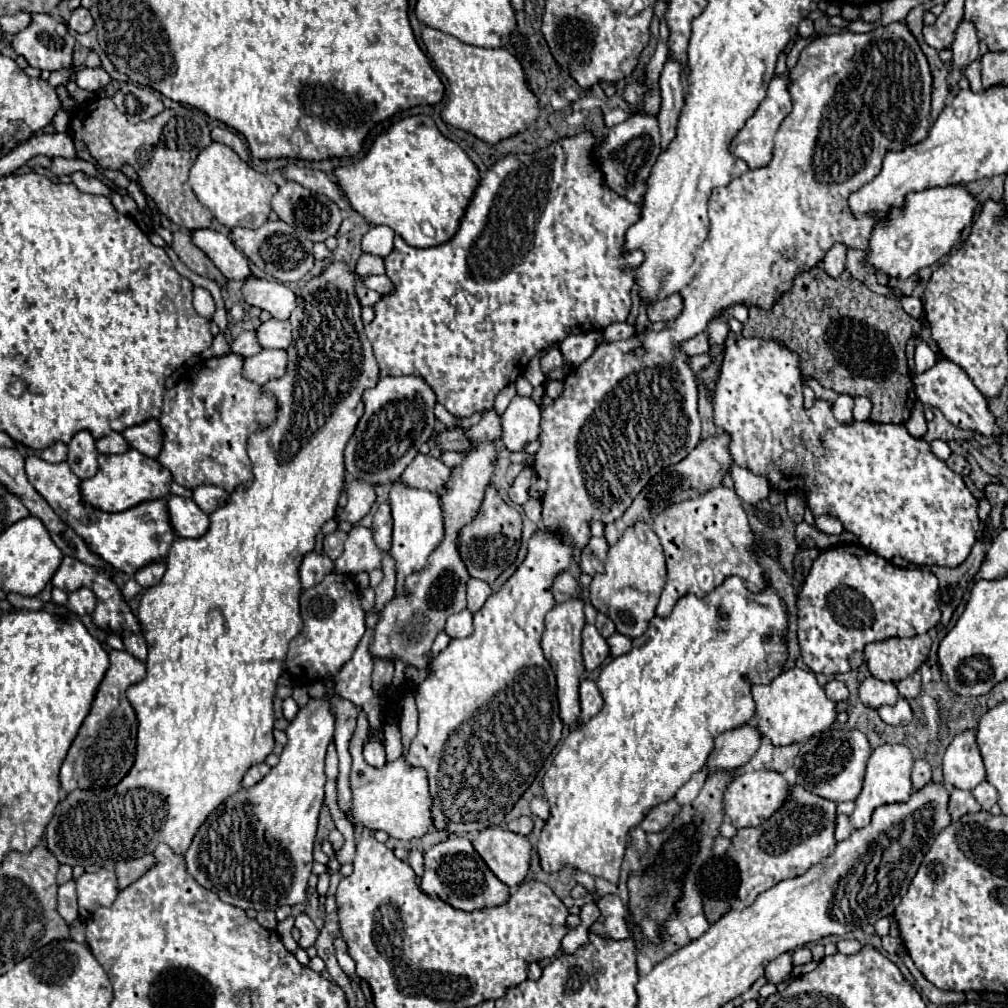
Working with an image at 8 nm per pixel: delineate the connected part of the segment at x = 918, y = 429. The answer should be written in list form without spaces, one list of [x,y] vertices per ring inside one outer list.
[[[919,402],[911,412],[911,418],[905,422],[905,428],[913,438],[923,438],[927,432],[927,422],[925,422],[924,406]]]

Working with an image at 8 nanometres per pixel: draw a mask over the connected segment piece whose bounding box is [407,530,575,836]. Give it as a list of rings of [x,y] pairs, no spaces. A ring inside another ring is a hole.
[[[537,530],[529,538],[527,556],[515,574],[473,614],[475,632],[465,638],[453,638],[449,646],[435,656],[431,676],[415,690],[419,730],[409,746],[407,762],[411,766],[423,766],[429,772],[437,830],[461,836],[499,826],[561,740],[563,724],[557,706],[557,684],[541,650],[541,634],[545,614],[555,606],[551,584],[557,574],[571,568],[573,552],[575,544],[563,530]],[[461,728],[463,738],[453,738]]]

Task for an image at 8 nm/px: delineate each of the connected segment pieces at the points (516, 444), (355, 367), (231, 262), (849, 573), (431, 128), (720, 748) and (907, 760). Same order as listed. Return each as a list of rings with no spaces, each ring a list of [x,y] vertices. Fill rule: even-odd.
[[[515,396],[501,416],[501,428],[503,428],[501,440],[505,448],[509,452],[517,452],[523,450],[527,444],[535,442],[541,432],[539,420],[541,420],[539,406],[531,398]]]
[[[333,262],[325,272],[321,272],[319,276],[313,276],[313,278],[303,286],[303,290],[299,290],[297,308],[293,310],[293,314],[291,314],[291,318],[289,318],[289,322],[291,322],[291,326],[293,326],[293,344],[291,344],[291,348],[287,348],[287,354],[289,354],[287,372],[285,372],[283,378],[273,380],[273,382],[267,382],[267,384],[263,386],[263,390],[269,390],[269,392],[273,392],[273,394],[277,396],[277,400],[279,400],[279,412],[277,412],[275,422],[273,422],[267,430],[257,430],[257,432],[251,434],[249,446],[247,446],[247,452],[249,452],[249,458],[251,458],[251,464],[253,464],[253,474],[255,474],[253,482],[251,482],[249,488],[245,488],[245,490],[235,490],[235,492],[231,492],[229,502],[225,502],[223,506],[219,506],[219,508],[209,516],[209,518],[211,518],[211,526],[209,526],[209,532],[207,532],[205,536],[201,536],[201,538],[197,538],[197,540],[189,540],[189,538],[183,540],[183,538],[177,538],[177,540],[173,542],[171,550],[169,550],[169,556],[167,556],[167,572],[165,572],[163,580],[161,580],[157,586],[153,586],[153,588],[149,588],[149,590],[143,592],[141,602],[139,602],[137,618],[139,618],[139,624],[141,624],[141,630],[143,630],[143,636],[145,636],[145,642],[147,642],[147,650],[149,650],[147,662],[145,662],[145,664],[147,664],[147,676],[145,676],[141,682],[137,682],[135,686],[129,686],[127,692],[125,692],[125,694],[127,694],[127,700],[131,702],[131,706],[133,706],[133,710],[135,710],[135,714],[137,714],[137,752],[135,752],[135,762],[133,762],[131,770],[127,772],[127,776],[125,776],[119,784],[115,784],[113,788],[73,790],[73,792],[69,792],[69,794],[65,796],[65,800],[61,800],[61,804],[55,808],[55,814],[53,814],[53,818],[49,820],[49,824],[47,824],[47,828],[45,828],[45,840],[47,840],[49,852],[57,858],[59,864],[69,864],[71,868],[75,868],[75,866],[87,868],[87,866],[105,866],[105,862],[109,862],[109,864],[127,862],[127,860],[133,860],[133,858],[141,858],[141,856],[145,856],[145,854],[151,854],[151,852],[155,850],[155,846],[161,844],[161,842],[167,844],[175,854],[183,854],[183,852],[189,848],[189,844],[191,844],[191,840],[193,840],[193,834],[195,834],[195,832],[199,830],[199,826],[209,818],[209,814],[211,814],[223,800],[227,800],[229,796],[233,796],[233,794],[239,792],[239,788],[241,788],[241,778],[245,776],[245,772],[247,772],[253,764],[265,762],[265,758],[273,752],[273,744],[275,744],[275,740],[273,740],[273,720],[275,720],[275,718],[273,718],[273,696],[275,696],[275,688],[277,688],[277,678],[279,678],[279,674],[281,674],[281,670],[283,670],[283,660],[285,660],[285,656],[287,656],[289,642],[303,630],[303,620],[301,620],[301,616],[299,616],[299,594],[301,594],[301,584],[299,584],[299,560],[303,560],[303,556],[315,548],[315,536],[321,532],[321,526],[323,526],[327,520],[331,520],[331,518],[335,516],[337,500],[339,500],[339,494],[341,494],[343,482],[345,482],[345,478],[343,478],[343,474],[345,474],[343,452],[345,452],[347,440],[351,438],[351,432],[355,432],[355,424],[359,422],[359,416],[363,414],[363,400],[361,400],[361,394],[363,394],[363,390],[373,388],[373,386],[377,384],[377,380],[379,380],[379,366],[377,366],[377,362],[375,362],[371,344],[365,340],[365,332],[363,332],[363,324],[361,324],[361,306],[359,306],[359,300],[357,300],[355,290],[353,290],[353,282],[355,282],[355,280],[359,280],[359,278],[355,276],[355,272],[349,272],[347,264],[343,264],[343,262]]]
[[[205,228],[205,230],[193,232],[193,242],[203,252],[207,252],[207,256],[213,260],[213,264],[221,270],[221,274],[227,280],[243,282],[251,276],[245,254],[241,250],[237,250],[225,234]]]
[[[839,544],[837,548],[821,552],[797,594],[799,608],[799,646],[803,662],[825,676],[851,672],[863,664],[863,650],[869,642],[887,640],[891,636],[917,636],[931,630],[941,610],[937,606],[937,578],[929,568],[897,568],[885,558],[867,552],[861,544]]]
[[[411,116],[377,136],[361,162],[335,170],[339,188],[353,208],[373,224],[385,224],[409,246],[431,248],[449,242],[479,186],[479,170],[463,148],[445,138],[433,118]]]
[[[747,722],[739,728],[733,728],[729,732],[723,732],[715,740],[715,748],[709,754],[707,768],[713,772],[715,768],[727,768],[727,770],[737,770],[745,766],[751,756],[757,752],[761,744],[761,732],[755,724]]]
[[[883,744],[873,750],[873,754],[867,760],[867,774],[863,782],[863,790],[855,800],[855,812],[849,816],[853,828],[863,828],[867,820],[871,820],[871,812],[877,806],[883,804],[893,804],[893,802],[903,802],[909,800],[913,786],[911,786],[911,768],[913,768],[913,756],[907,746],[901,744]]]

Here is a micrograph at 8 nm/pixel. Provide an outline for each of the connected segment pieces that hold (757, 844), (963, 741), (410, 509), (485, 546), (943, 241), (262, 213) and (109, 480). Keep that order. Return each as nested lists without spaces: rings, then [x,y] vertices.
[[[793,786],[789,800],[783,804],[783,808],[775,816],[771,816],[767,822],[763,822],[757,828],[739,830],[739,834],[733,838],[733,846],[729,850],[729,856],[737,862],[739,872],[741,872],[741,886],[739,886],[737,898],[743,900],[743,906],[751,904],[761,892],[775,886],[779,880],[799,876],[811,864],[817,864],[819,860],[827,858],[835,850],[835,844],[837,844],[837,840],[835,840],[835,816],[837,816],[837,808],[831,800],[819,798],[801,786]]]
[[[965,730],[951,740],[943,756],[943,778],[947,784],[961,790],[973,790],[985,780],[985,766],[975,742],[975,730]]]
[[[395,482],[389,492],[389,504],[393,510],[393,546],[389,554],[395,558],[397,584],[395,596],[405,594],[405,578],[411,572],[421,572],[427,566],[429,554],[443,542],[443,510],[439,506],[439,496],[427,490],[407,488],[401,482]]]
[[[487,486],[479,512],[457,534],[457,550],[467,572],[473,578],[491,584],[515,560],[519,544],[521,544],[521,514],[503,502],[495,486]]]
[[[963,184],[935,186],[907,194],[905,210],[895,208],[887,220],[875,224],[871,250],[867,252],[871,266],[899,280],[917,274],[921,268],[933,266],[961,240],[961,232],[971,224],[977,206],[977,198]]]
[[[211,142],[199,152],[189,172],[189,184],[199,202],[207,206],[211,214],[227,228],[259,228],[267,220],[271,212],[271,198],[277,192],[277,186],[269,180],[269,176],[255,172],[229,146],[219,142]]]
[[[131,448],[123,454],[101,454],[97,474],[93,478],[81,480],[79,490],[81,490],[81,500],[85,504],[91,504],[105,512],[123,512],[145,500],[165,498],[169,494],[169,484],[171,484],[171,472],[167,472],[157,460],[147,458],[135,448]]]

